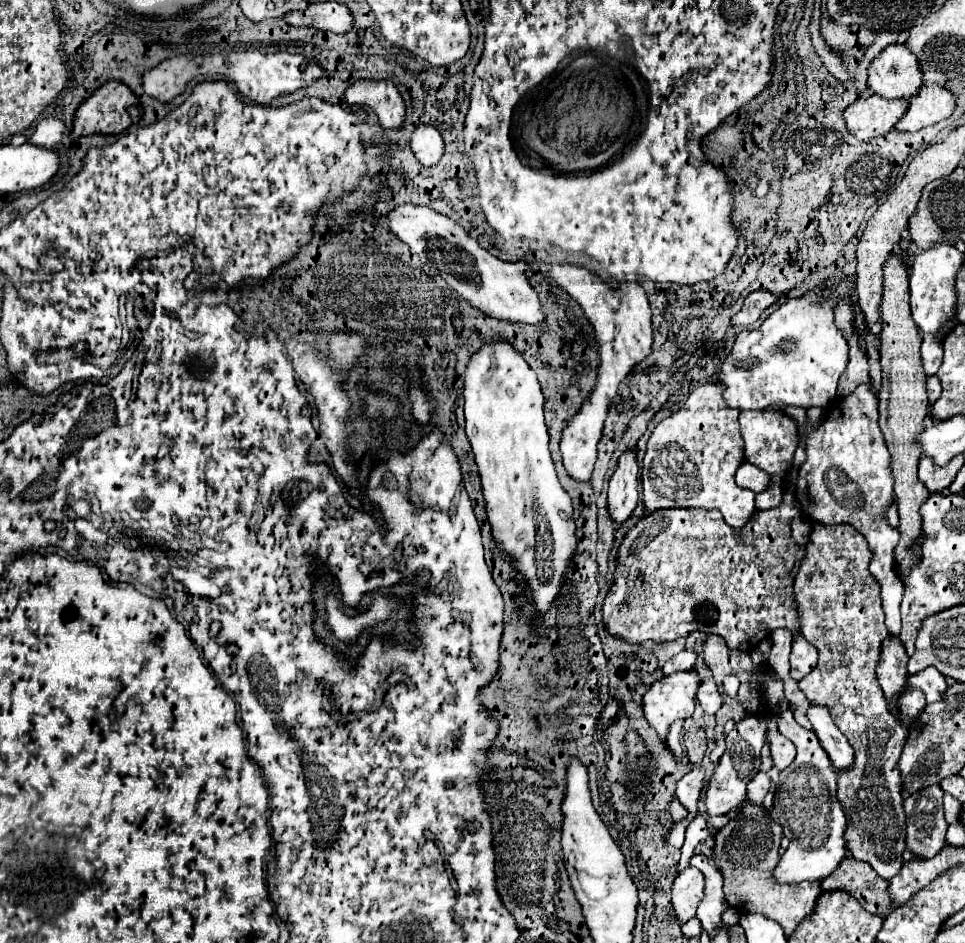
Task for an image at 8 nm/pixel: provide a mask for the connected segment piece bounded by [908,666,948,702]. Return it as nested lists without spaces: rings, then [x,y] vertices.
[[[928,666],[924,668],[920,674],[910,674],[908,676],[908,684],[912,688],[918,688],[926,694],[926,700],[928,702],[938,702],[942,692],[946,690],[946,680],[944,676],[934,668],[934,666]]]

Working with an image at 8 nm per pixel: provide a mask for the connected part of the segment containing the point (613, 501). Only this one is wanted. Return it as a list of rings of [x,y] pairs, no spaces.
[[[626,448],[618,458],[616,470],[608,482],[608,508],[616,526],[628,520],[628,516],[636,508],[638,502],[636,476],[638,476],[636,452],[632,448]]]

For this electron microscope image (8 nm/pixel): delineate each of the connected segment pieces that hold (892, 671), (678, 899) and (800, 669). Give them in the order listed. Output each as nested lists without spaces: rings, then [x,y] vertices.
[[[888,636],[882,646],[876,674],[878,674],[880,688],[884,690],[884,696],[890,704],[890,712],[898,718],[902,726],[908,726],[908,718],[902,716],[898,704],[900,694],[904,694],[906,690],[906,664],[908,664],[908,654],[904,650],[904,644],[900,642],[900,638]]]
[[[688,866],[672,886],[672,906],[676,912],[676,918],[684,924],[690,918],[696,916],[696,908],[704,898],[704,874],[692,866]]]
[[[799,632],[792,640],[790,653],[790,677],[794,680],[802,680],[810,673],[818,662],[818,652],[814,646],[806,642],[806,638]]]

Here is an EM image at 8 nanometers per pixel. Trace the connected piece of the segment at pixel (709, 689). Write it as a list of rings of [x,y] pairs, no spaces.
[[[712,678],[700,682],[700,690],[696,694],[696,700],[700,702],[700,706],[706,714],[714,714],[722,706],[722,696],[720,696]]]

